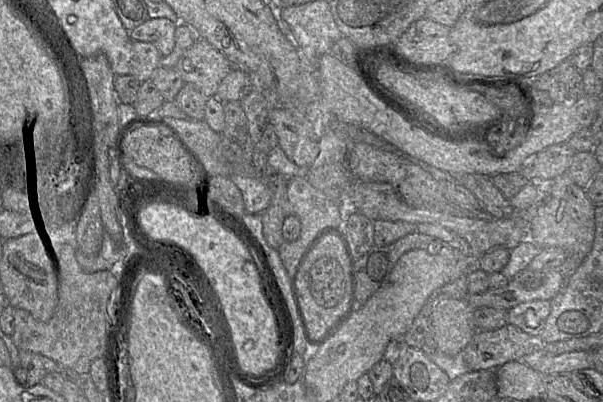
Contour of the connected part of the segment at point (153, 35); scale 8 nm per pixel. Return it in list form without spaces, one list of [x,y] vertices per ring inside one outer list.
[[[167,18],[148,19],[145,23],[129,31],[132,41],[152,43],[161,57],[168,56],[175,47],[176,24]]]

